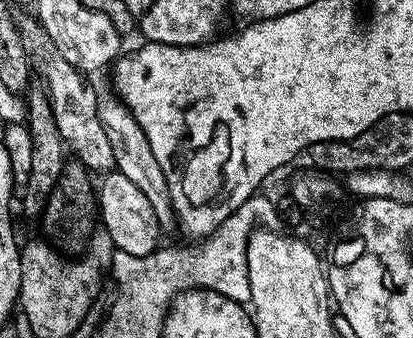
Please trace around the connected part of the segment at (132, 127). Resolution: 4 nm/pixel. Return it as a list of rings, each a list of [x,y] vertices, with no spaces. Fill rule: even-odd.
[[[101,88],[97,92],[96,102],[98,103],[98,119],[102,119],[102,127],[110,138],[110,147],[116,156],[116,169],[122,175],[126,175],[126,179],[130,179],[130,183],[134,183],[134,187],[138,187],[142,195],[146,195],[146,199],[150,199],[161,226],[168,227],[172,221],[174,204],[172,197],[168,194],[168,184],[162,167],[150,147],[150,139],[146,139],[146,131],[142,131],[138,119],[128,109],[128,104],[123,97],[113,92],[111,88],[108,89]]]

